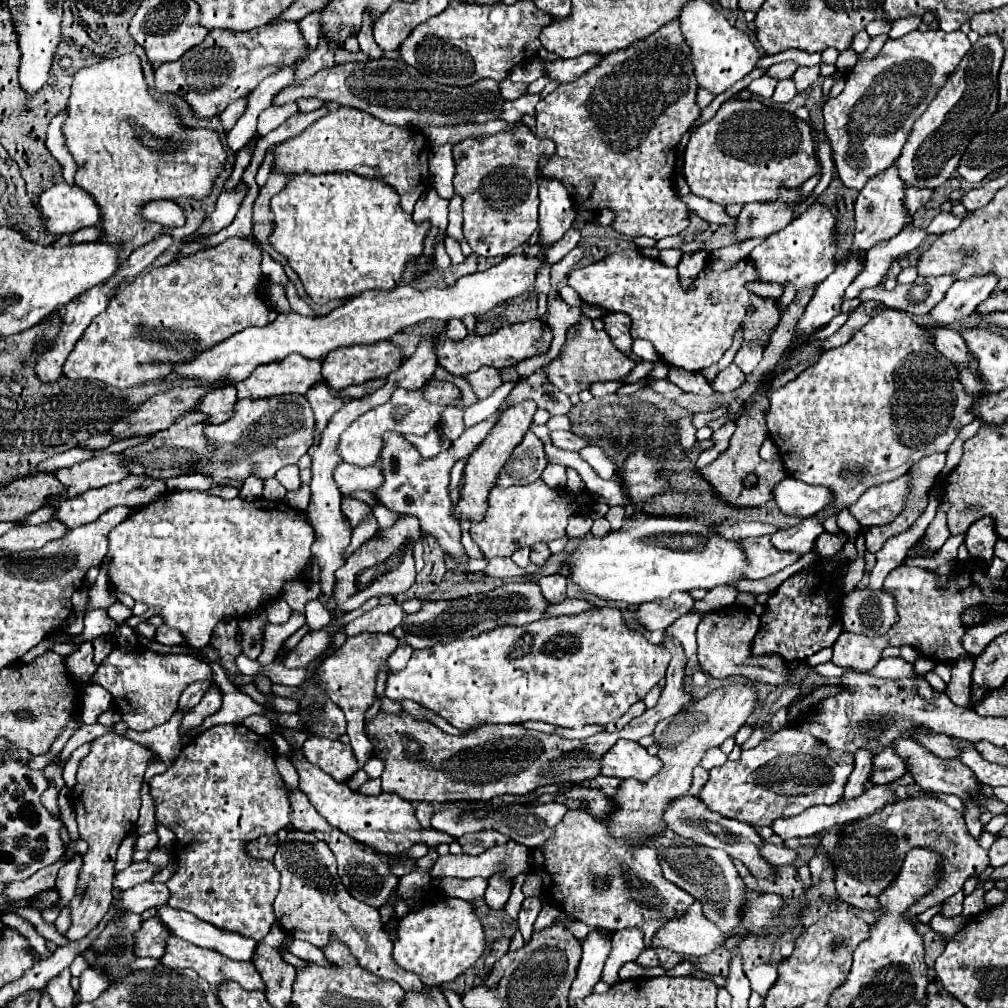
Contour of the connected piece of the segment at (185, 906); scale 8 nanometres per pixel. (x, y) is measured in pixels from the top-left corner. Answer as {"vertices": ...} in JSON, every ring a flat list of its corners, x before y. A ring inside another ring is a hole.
{"vertices":[[217,725,217,727,211,727,209,731,203,731,201,735,197,735,191,743,187,743,181,753,175,757,173,765,161,773,161,775,155,775,151,781,149,781,149,787,151,787,151,797,155,801,155,819,157,819,157,825,165,825,167,829,171,829,175,833,175,843,173,843,173,857,177,859,177,869,175,873,171,875,171,879,165,883,171,891,169,895,169,905,175,907,175,909,183,909,183,911,189,911,193,913,195,917,199,917,201,921,207,921,223,931,231,931,231,933,241,933,243,937,253,937,255,941,261,941,271,925,275,923,275,913,273,913,273,901,279,893,279,871,275,869,273,861,259,861,259,859,253,859,245,847,249,841,261,837,261,835,275,835,279,829,287,827,289,825,289,813,291,813,291,805,289,805,289,799,287,799,287,791,281,789,281,775,275,767,275,749,271,745,271,741,267,737,261,737,253,731,249,731,245,725]]}

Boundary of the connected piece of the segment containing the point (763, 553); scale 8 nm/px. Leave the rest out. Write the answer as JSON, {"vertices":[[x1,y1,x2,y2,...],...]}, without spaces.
{"vertices":[[769,535,743,539,739,547,745,551,745,557,749,561,749,567,743,571,747,579,769,577,799,559,799,557,787,557,787,553,777,553,777,549,773,549,771,545]]}

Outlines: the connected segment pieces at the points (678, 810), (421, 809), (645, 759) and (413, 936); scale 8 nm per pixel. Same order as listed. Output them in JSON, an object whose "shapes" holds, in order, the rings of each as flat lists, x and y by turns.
{"shapes":[[[685,793,681,797,675,797,673,801,667,803,667,807,663,811,663,821,665,821,667,829,671,829,673,833,677,833,681,837,701,841,701,845,707,845,707,847,713,847,713,849,727,851,733,859,739,859,741,863,745,863,753,877,773,879,773,865,761,859,761,855,759,855,761,837,755,833,755,829,751,825,745,825,741,821,733,821,733,819,727,819,719,813,709,811,701,799,691,797,689,793]],[[417,803,417,805,415,805,415,815,417,815,417,819,419,819,421,827,423,827,423,829,431,829,431,825,429,825,429,817,433,815,433,809,443,809,445,805,447,805,447,803,441,803,441,805]],[[617,741,609,753,601,759,601,775,619,777,619,779,639,779,647,781,661,769,659,757,653,757,635,741]],[[439,897,435,903,423,905,421,911,409,913,405,919,399,919,397,939,393,941,393,945,393,957,397,965,421,975,427,987,439,987,475,965,485,949,485,935,471,903,463,899]]]}

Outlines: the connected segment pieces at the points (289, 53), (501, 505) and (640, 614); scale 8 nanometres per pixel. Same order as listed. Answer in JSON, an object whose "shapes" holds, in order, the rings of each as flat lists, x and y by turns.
{"shapes":[[[293,21,281,25,269,23,249,33,221,33,221,29,215,29,181,59,155,69,155,89,183,97,195,117,209,119,223,113,223,109,235,99,249,95,267,75,291,65,303,51,305,41]],[[541,479,529,485,513,485,509,489,493,487,489,491,489,507,481,523,471,523,471,537,479,545,485,559,511,557,519,547,531,547,539,541,549,543,565,537,565,527,575,511,589,511,591,497,585,493,571,495,567,489,551,489]],[[673,593,665,601,655,601,637,607,635,619,647,631,665,631,665,627,669,627,675,619,689,613,693,603,695,601,687,593]]]}

